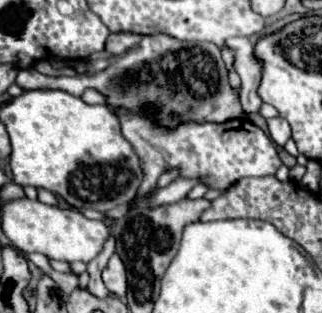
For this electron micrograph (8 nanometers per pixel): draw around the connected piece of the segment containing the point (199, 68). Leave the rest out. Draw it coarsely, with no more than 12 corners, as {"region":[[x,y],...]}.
{"region":[[143,36],[95,74],[19,70],[23,90],[159,106],[159,124],[243,118],[221,50]]}

